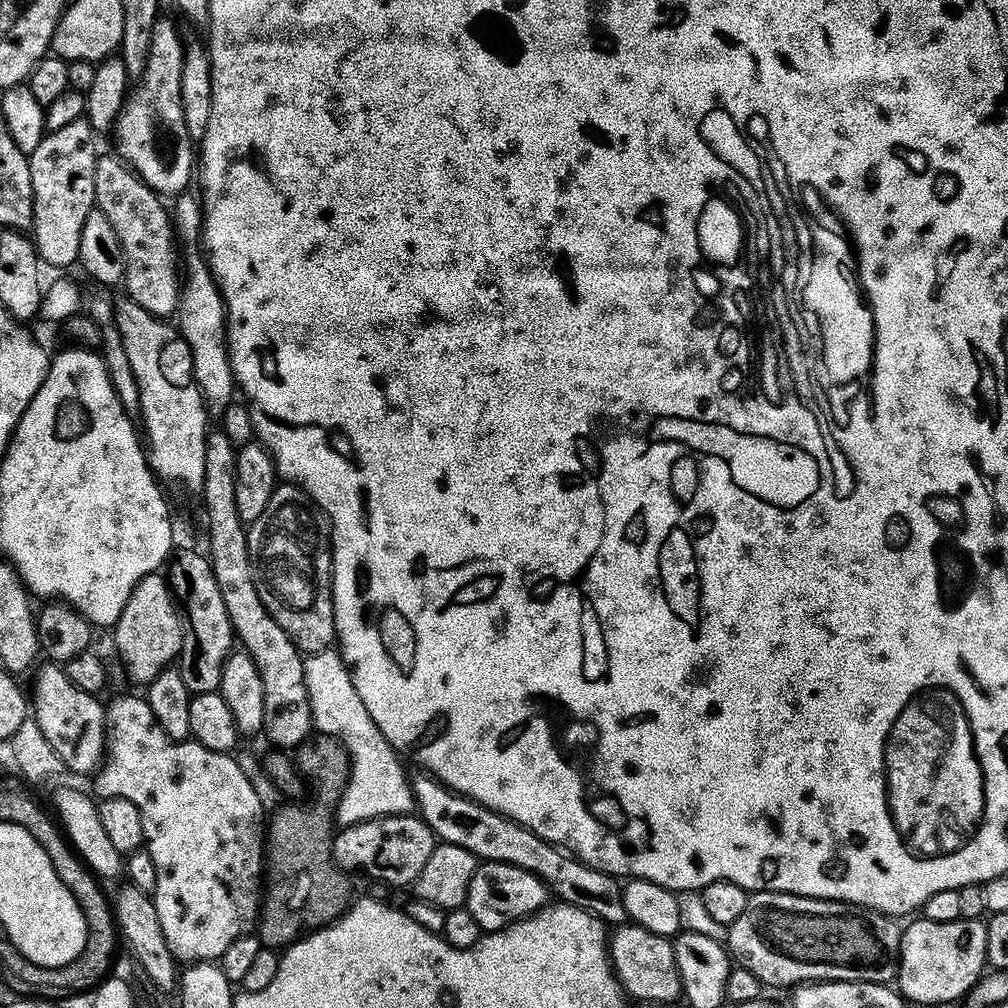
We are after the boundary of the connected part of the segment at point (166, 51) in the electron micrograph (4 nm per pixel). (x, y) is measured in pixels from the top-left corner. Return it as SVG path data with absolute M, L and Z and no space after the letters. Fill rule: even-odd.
M162 18L156 23L148 65L144 71L143 80L138 84L140 94L129 95L114 125L117 148L115 151L120 159L126 161L154 191L159 192L164 198L169 198L168 196L176 198L181 193L189 191L188 183L191 180L193 183L194 180L194 150L184 150L184 156L180 156L178 162L172 164L170 168L166 168L160 160L156 160L156 154L152 150L152 132L148 126L148 110L154 104L158 112L164 116L164 120L172 124L178 124L183 118L182 72L185 45L184 40L180 41L179 30L168 21L168 18Z

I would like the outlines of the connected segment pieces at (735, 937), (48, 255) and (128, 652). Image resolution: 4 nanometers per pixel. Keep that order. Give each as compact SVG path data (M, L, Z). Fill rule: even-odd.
M757 892L749 895L746 910L738 918L738 922L734 922L727 929L728 940L726 939L726 944L730 949L731 955L743 967L750 969L761 985L767 987L769 984L772 988L788 988L787 990L792 990L801 984L825 984L826 982L862 982L863 984L891 985L898 976L900 938L902 935L901 925L896 924L899 923L893 917L884 916L882 913L875 912L869 908L861 908L858 904L843 904L837 900L811 900L805 896L791 896L785 892Z
M87 119L70 122L57 132L48 132L44 141L34 150L28 165L32 179L32 227L36 253L45 265L52 268L68 268L75 265L80 259L82 250L82 226L86 226L86 218L96 208L96 195L94 194L94 174L96 173L96 140L98 134L89 126Z
M163 575L148 576L132 591L122 618L116 623L116 652L136 684L153 684L167 668L177 663L184 648L184 622L180 619L178 601L172 595L171 587Z

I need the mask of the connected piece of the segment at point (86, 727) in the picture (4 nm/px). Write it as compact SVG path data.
M55 662L41 663L34 676L36 685L30 688L30 708L42 734L69 773L91 777L104 763L106 755L105 705L100 705L97 697L86 694L86 690L78 690L78 686L70 682L67 671Z

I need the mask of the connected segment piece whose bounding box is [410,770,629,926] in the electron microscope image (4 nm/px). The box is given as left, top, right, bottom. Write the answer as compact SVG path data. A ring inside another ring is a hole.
M420 770L417 773L417 776L413 775L410 780L412 797L416 800L415 811L421 820L428 823L437 841L450 846L462 846L462 850L470 850L470 854L474 854L477 861L518 866L534 874L548 887L549 893L557 901L590 914L605 926L624 926L629 923L624 906L624 890L617 877L608 876L597 868L584 864L549 840L543 840L529 828L523 828L521 824L483 808L467 796L450 791L436 777L429 776L427 771Z

